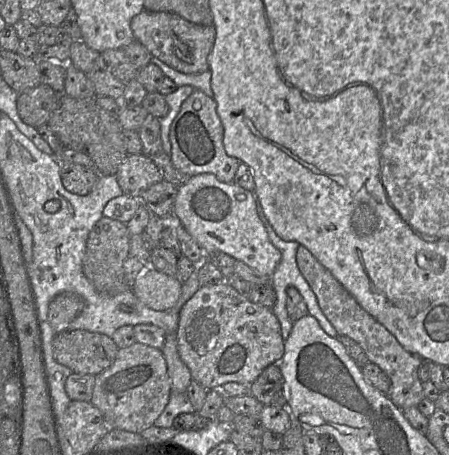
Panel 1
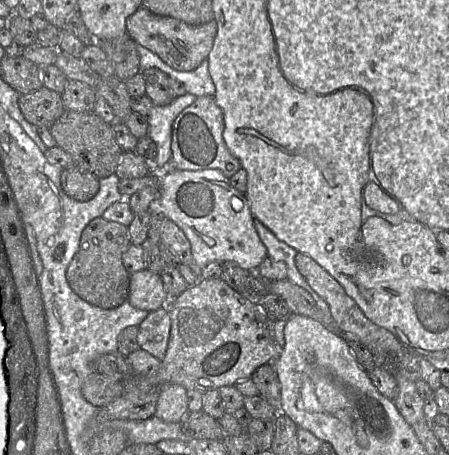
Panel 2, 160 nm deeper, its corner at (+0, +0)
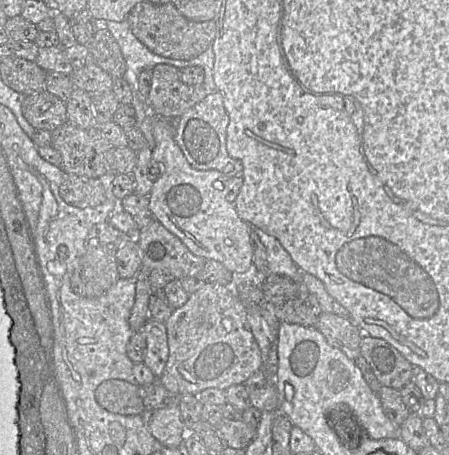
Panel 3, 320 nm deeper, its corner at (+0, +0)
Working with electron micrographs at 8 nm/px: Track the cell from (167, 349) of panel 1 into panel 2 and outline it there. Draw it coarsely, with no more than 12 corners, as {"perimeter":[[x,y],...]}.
{"perimeter":[[160,386],[156,417],[179,423],[188,412],[186,388]]}

